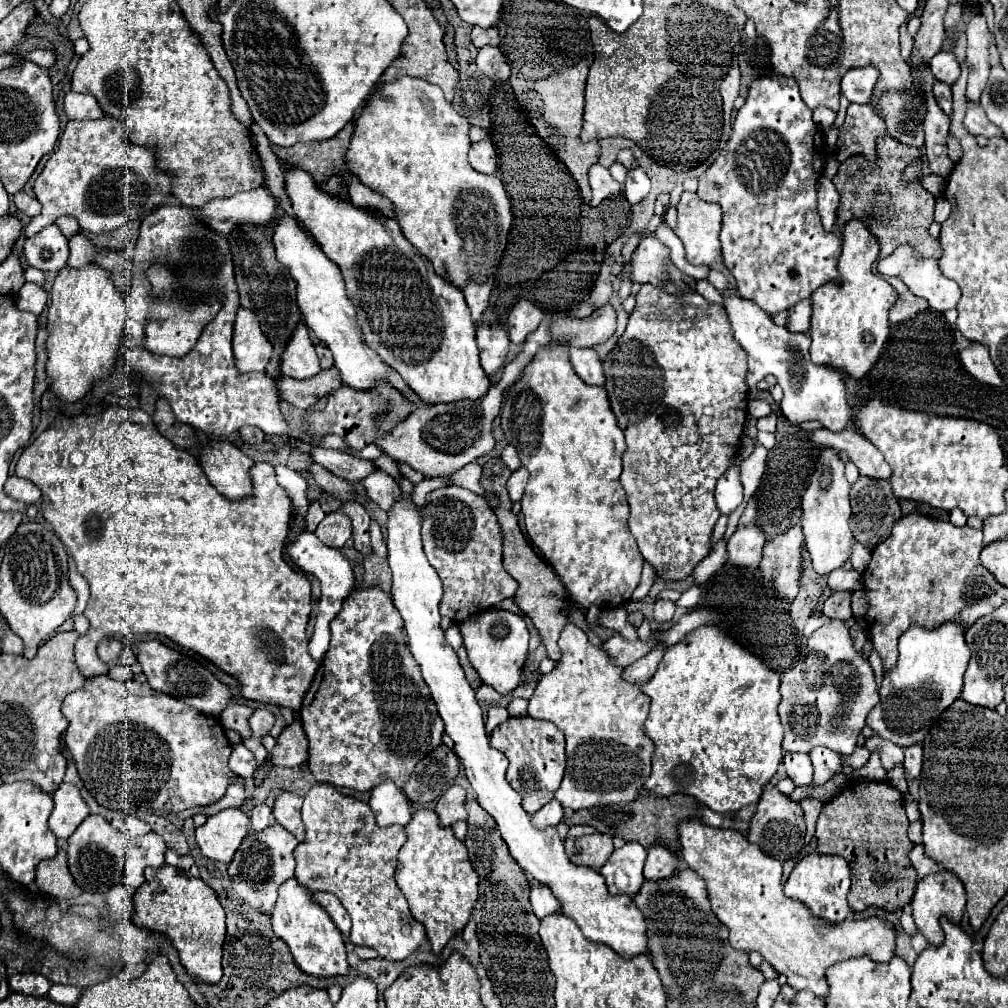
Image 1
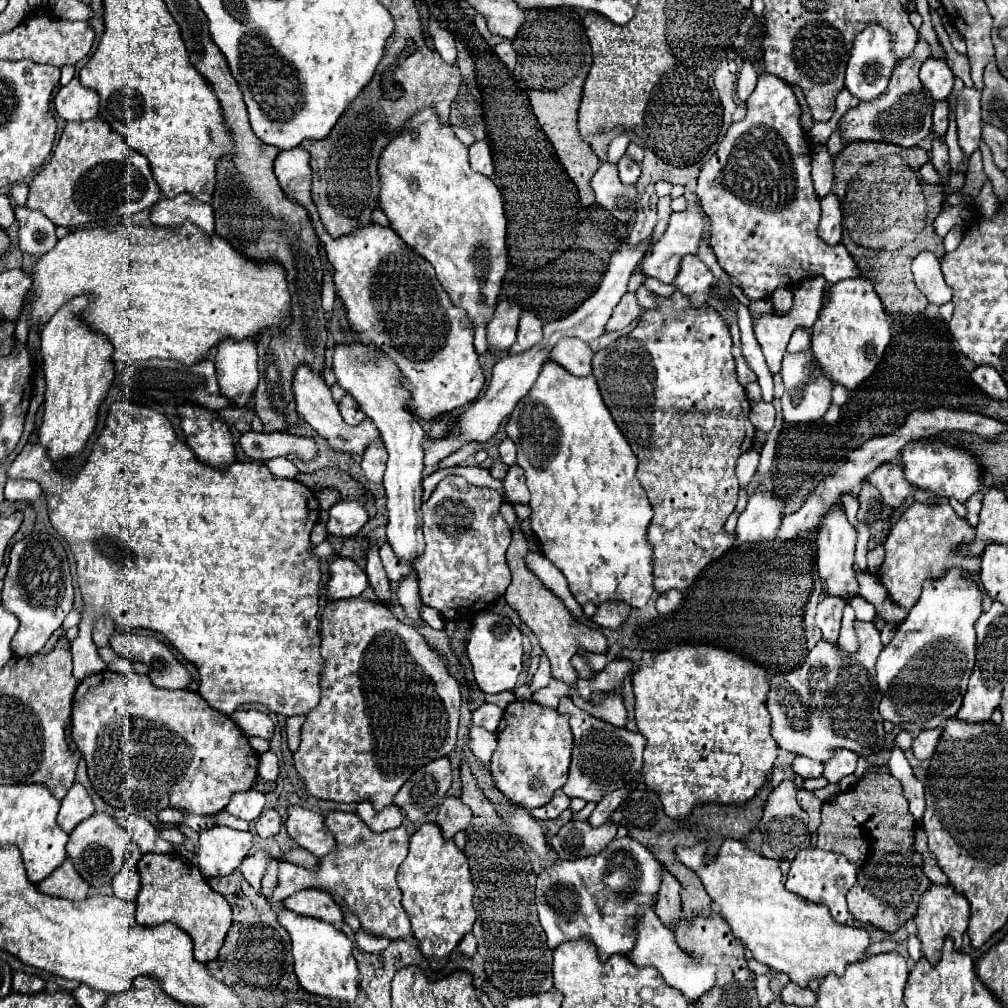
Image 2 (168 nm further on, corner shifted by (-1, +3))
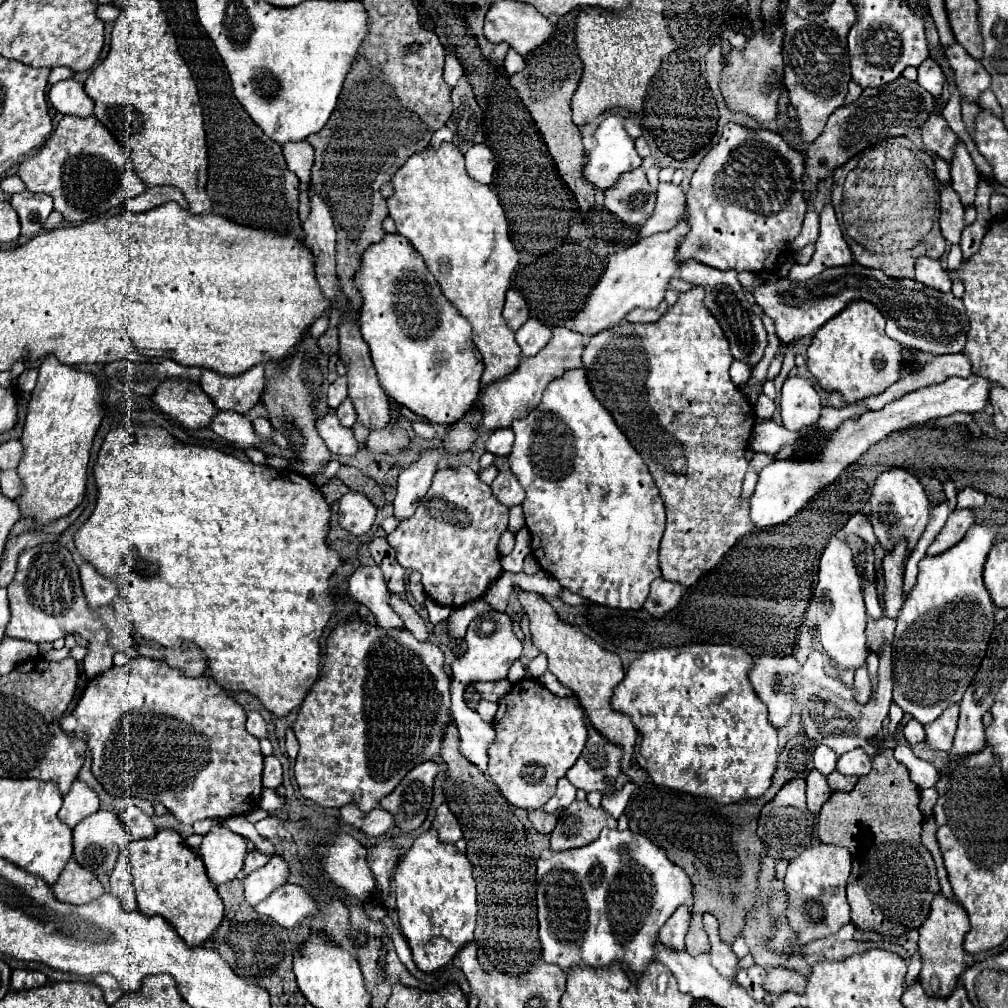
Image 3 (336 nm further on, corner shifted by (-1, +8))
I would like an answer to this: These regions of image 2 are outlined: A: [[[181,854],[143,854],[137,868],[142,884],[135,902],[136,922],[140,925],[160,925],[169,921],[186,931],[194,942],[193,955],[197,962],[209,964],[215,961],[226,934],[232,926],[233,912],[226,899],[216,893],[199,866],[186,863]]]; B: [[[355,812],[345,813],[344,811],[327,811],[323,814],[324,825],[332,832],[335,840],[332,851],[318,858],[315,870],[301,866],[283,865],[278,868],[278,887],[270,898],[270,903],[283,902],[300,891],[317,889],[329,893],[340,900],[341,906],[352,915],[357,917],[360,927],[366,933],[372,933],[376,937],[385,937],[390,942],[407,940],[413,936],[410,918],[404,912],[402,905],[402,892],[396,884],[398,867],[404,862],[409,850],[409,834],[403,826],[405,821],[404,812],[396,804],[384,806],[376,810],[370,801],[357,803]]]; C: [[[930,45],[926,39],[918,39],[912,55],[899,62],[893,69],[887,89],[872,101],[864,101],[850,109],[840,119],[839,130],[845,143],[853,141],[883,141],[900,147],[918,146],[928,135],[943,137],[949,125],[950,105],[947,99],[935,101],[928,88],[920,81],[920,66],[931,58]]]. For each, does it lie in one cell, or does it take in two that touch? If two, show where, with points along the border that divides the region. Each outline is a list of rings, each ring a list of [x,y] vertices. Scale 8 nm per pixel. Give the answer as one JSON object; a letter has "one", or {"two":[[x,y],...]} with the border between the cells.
{"A":"one","B":{"two":[[354,812],[376,832],[395,826],[402,826]]},"C":{"two":[[935,101],[932,109],[933,133]]}}

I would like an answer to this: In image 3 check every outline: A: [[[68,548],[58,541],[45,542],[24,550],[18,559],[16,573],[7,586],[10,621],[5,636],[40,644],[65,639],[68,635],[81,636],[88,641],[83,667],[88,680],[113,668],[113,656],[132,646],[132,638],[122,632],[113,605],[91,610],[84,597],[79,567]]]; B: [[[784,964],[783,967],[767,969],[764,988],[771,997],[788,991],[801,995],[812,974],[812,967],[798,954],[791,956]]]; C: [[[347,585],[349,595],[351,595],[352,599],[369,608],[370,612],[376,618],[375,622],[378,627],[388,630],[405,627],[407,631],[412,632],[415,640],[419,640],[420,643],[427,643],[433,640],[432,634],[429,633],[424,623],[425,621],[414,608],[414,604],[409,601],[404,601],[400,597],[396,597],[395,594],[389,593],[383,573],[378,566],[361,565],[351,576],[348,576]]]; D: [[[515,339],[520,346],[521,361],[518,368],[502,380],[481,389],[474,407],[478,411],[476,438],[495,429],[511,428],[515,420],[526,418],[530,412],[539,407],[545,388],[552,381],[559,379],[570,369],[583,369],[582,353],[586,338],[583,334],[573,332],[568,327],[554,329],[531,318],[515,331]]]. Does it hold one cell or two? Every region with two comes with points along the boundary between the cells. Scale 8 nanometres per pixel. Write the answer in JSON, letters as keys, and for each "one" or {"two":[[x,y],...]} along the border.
{"A":"one","B":{"two":[[783,967],[796,969],[806,979]]},"C":{"two":[[391,594],[389,598],[390,605],[401,617],[405,626]]},"D":{"two":[[552,329],[551,337],[542,349],[534,355],[522,356]]}}

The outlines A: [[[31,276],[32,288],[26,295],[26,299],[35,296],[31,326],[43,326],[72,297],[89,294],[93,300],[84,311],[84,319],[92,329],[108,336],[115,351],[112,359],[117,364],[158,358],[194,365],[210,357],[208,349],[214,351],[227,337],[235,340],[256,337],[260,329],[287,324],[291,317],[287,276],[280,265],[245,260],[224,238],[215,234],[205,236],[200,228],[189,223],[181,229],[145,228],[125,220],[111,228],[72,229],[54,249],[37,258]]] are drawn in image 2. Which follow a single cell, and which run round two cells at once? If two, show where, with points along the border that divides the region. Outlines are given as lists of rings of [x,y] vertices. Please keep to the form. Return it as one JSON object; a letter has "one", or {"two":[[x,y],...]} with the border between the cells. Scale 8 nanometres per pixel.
{"A":"one"}

